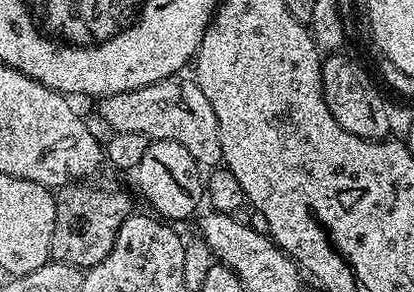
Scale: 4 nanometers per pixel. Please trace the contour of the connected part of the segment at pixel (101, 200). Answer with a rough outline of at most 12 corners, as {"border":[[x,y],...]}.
{"border":[[75,182],[56,192],[51,257],[95,268],[130,196]]}

